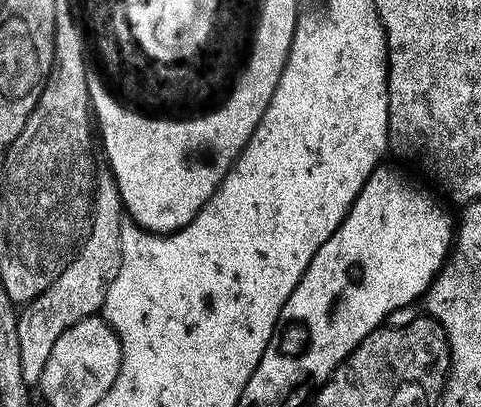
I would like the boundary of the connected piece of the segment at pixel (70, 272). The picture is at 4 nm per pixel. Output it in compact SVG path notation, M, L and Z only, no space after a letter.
M108 172L98 173L93 220L80 250L71 260L71 264L67 264L59 280L55 280L55 284L51 284L51 288L47 288L38 298L24 303L23 309L17 315L20 367L23 370L23 380L28 384L37 384L40 381L43 368L47 364L47 356L51 356L51 348L55 348L55 340L59 340L59 336L63 336L67 328L79 324L79 320L94 317L104 307L109 282L115 280L119 273L119 236L122 225L123 207L117 182Z

